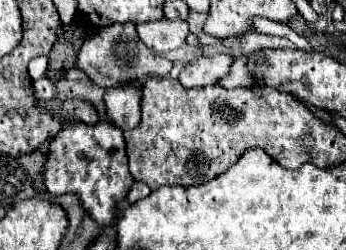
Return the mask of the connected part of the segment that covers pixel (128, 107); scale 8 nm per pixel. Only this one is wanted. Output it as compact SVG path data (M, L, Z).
M126 85L124 89L110 89L104 93L106 121L122 131L136 129L140 123L140 87Z

